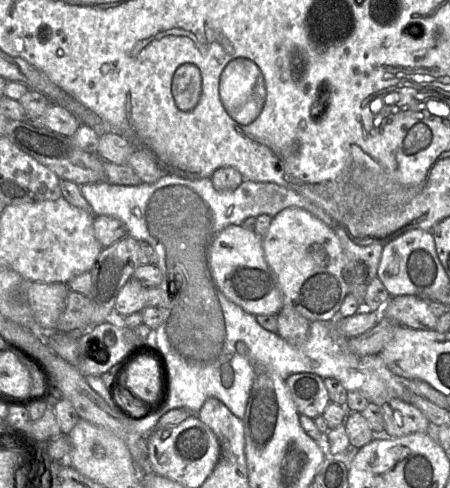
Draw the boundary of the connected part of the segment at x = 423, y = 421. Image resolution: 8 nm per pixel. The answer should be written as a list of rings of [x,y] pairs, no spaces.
[[[393,398],[381,405],[385,422],[385,437],[398,438],[413,433],[427,433],[431,423],[414,406]]]

